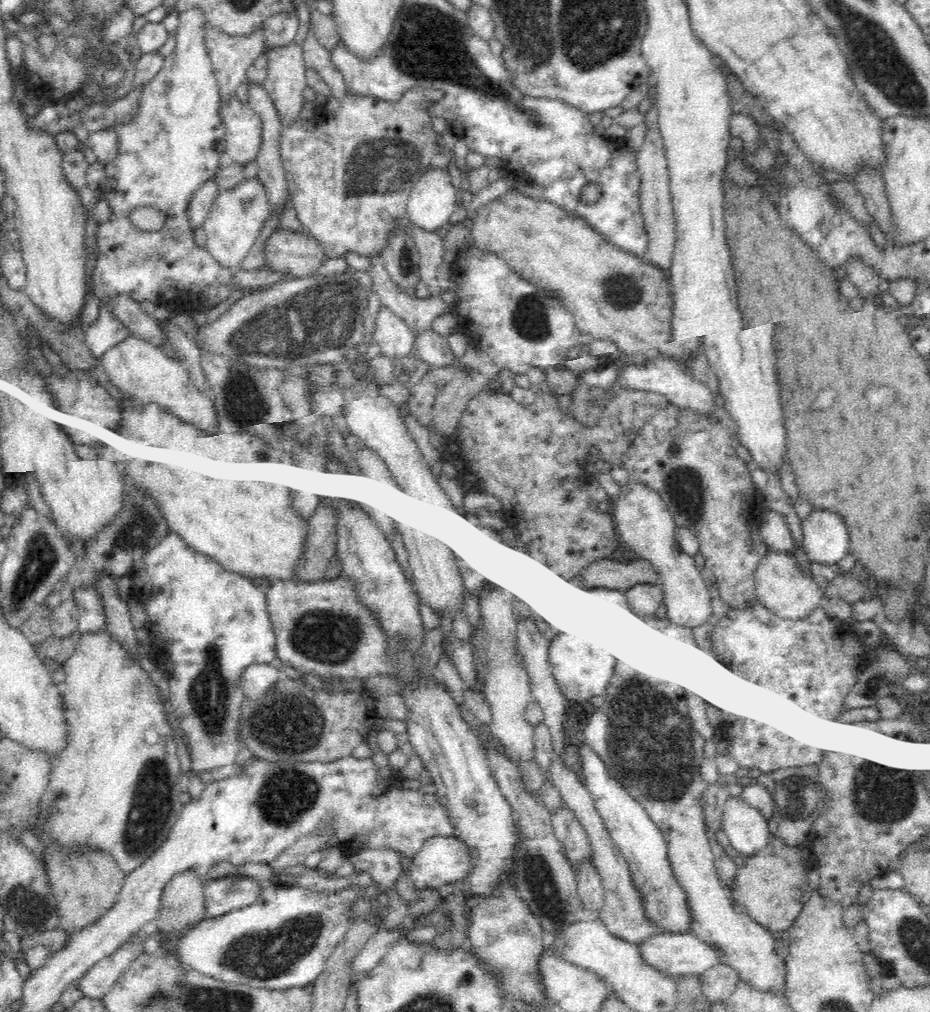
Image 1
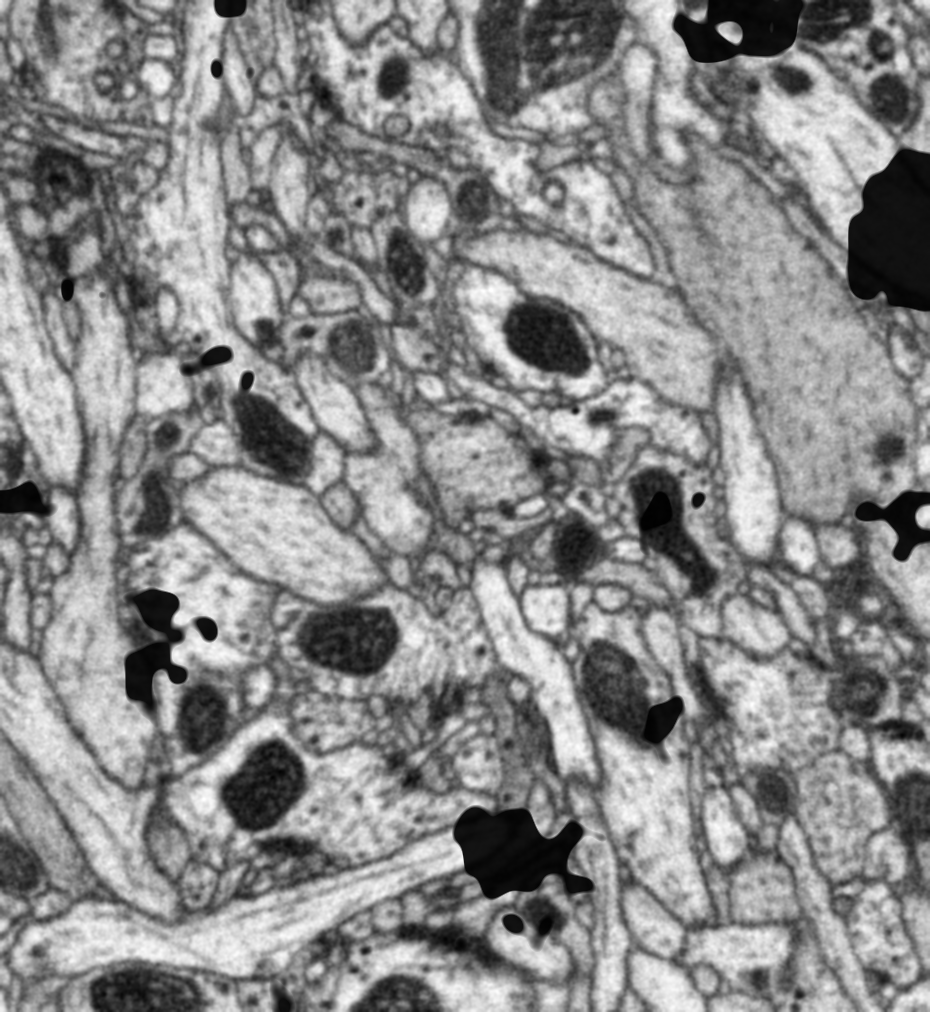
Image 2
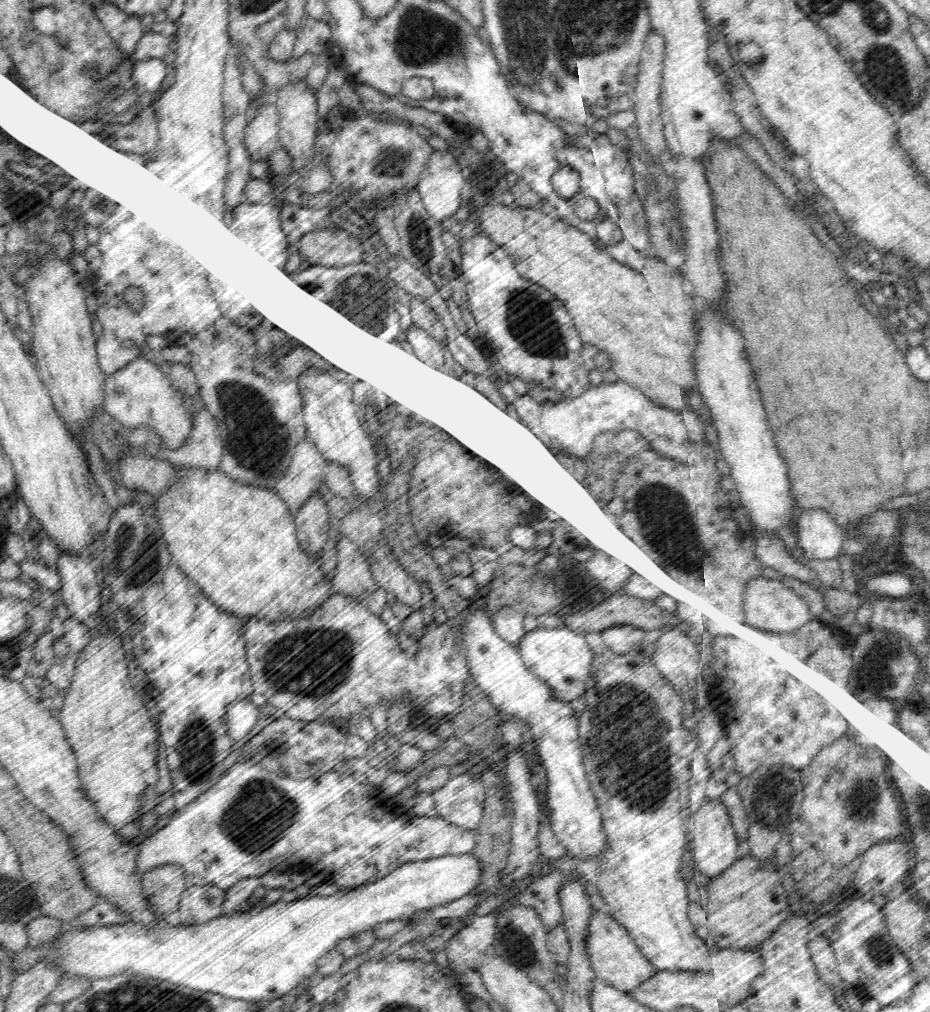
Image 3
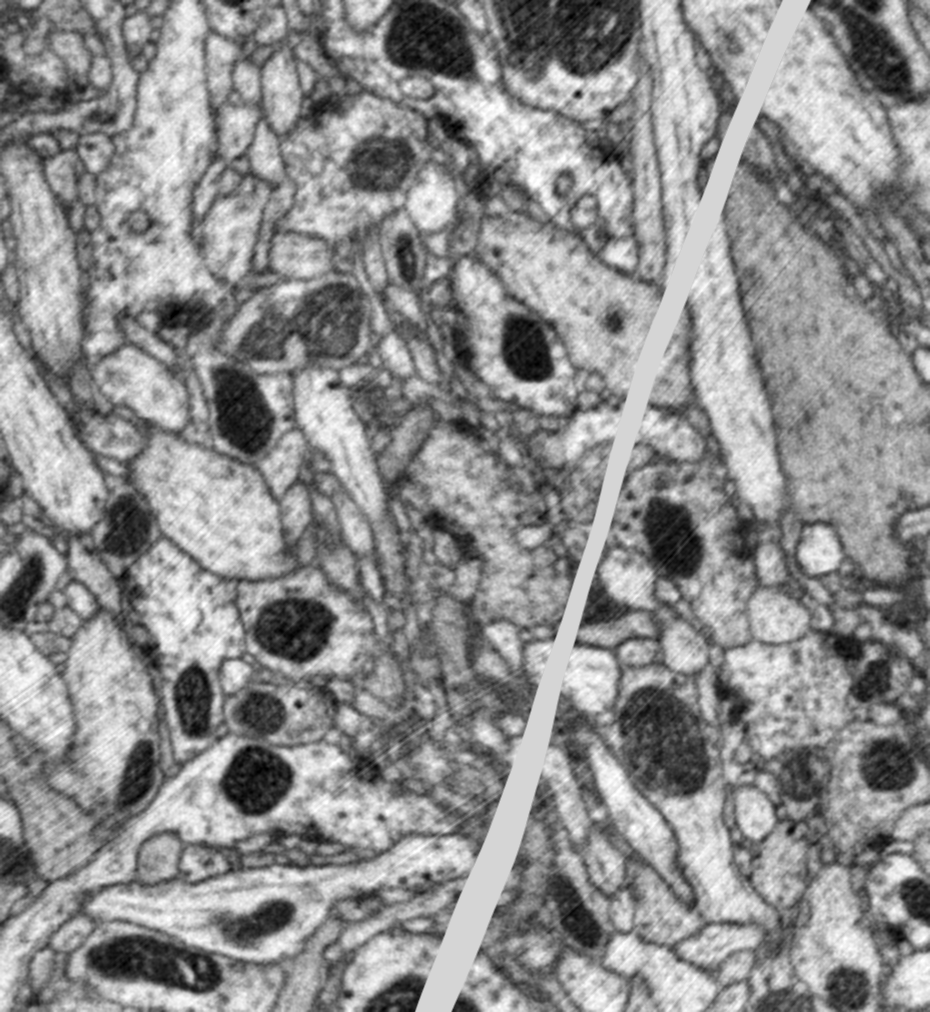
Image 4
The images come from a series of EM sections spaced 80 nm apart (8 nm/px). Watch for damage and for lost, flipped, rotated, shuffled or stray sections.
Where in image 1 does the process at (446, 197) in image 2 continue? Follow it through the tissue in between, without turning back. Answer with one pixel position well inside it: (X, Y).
(432, 202)

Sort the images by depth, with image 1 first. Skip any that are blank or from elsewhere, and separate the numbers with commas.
1, 4, 3, 2

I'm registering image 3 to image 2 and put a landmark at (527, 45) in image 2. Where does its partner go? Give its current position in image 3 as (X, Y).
(552, 34)

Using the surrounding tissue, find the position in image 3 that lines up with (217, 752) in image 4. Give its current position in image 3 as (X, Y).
(221, 789)

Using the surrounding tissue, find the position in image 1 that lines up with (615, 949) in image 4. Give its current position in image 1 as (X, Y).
(585, 940)

